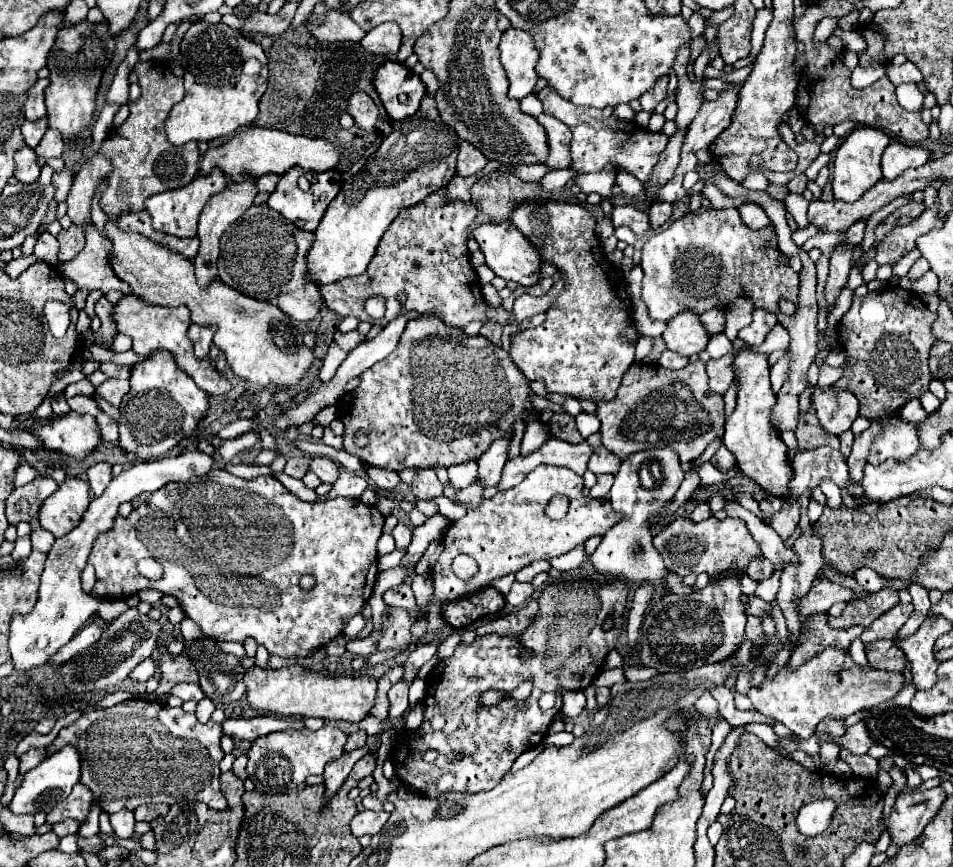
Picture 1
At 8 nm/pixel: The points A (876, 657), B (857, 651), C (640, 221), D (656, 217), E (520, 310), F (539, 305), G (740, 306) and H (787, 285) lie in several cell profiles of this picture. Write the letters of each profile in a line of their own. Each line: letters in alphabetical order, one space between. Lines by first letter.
A
B
C
D
E F
G
H

